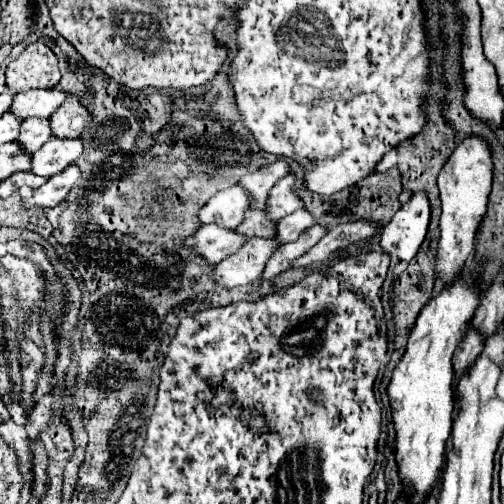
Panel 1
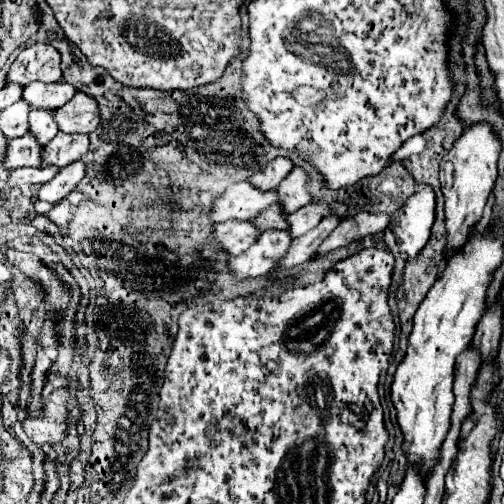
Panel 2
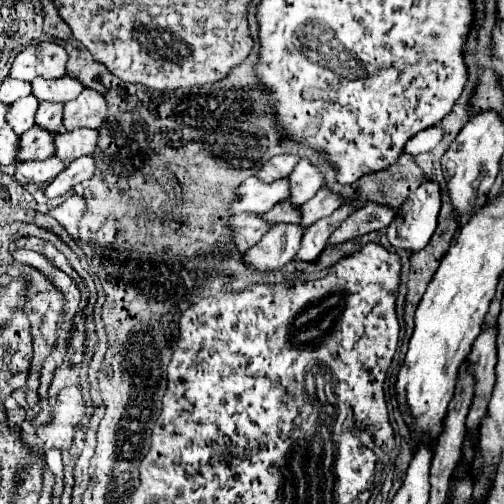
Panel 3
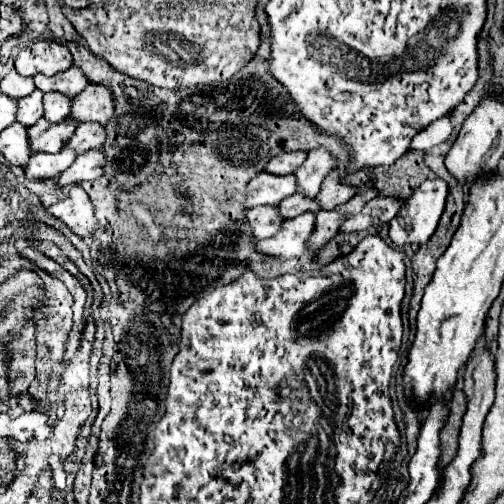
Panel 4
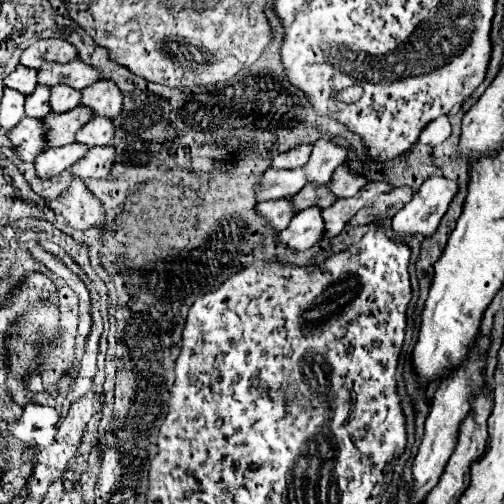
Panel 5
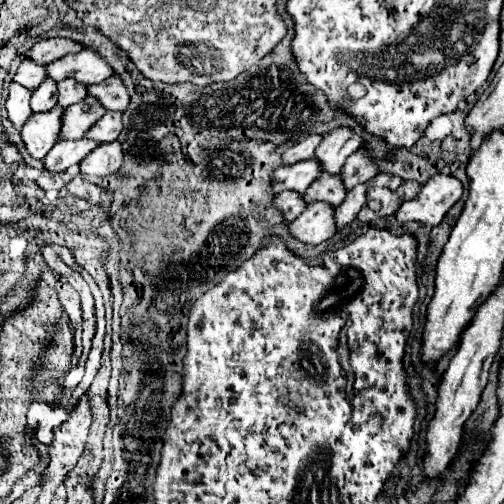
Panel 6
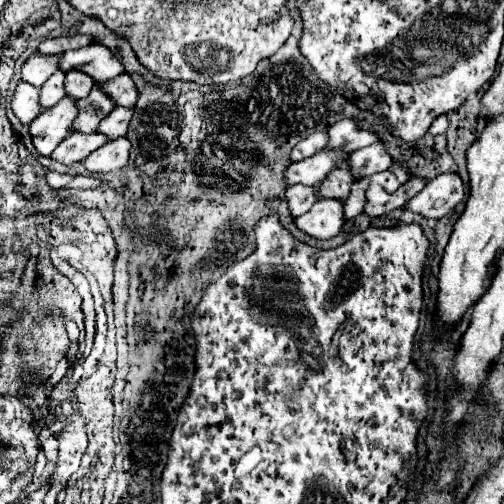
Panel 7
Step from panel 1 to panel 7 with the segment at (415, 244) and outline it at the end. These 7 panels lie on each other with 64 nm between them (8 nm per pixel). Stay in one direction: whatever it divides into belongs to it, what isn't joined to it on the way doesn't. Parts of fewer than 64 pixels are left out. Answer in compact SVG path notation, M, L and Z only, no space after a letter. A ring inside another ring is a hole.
M448 172L428 180L424 190L418 192L412 200L408 200L404 210L420 214L428 220L438 220L444 214L448 214L462 198L464 198L464 184L460 176Z

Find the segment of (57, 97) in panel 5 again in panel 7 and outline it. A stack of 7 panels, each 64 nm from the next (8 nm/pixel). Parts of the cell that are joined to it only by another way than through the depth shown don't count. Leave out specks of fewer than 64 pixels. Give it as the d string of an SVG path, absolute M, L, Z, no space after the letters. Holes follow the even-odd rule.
M72 70L68 72L66 80L64 80L64 90L66 90L66 96L68 98L74 98L74 100L80 100L84 96L88 96L88 92L92 90L94 82L90 76L86 76L84 72L78 72L78 70Z

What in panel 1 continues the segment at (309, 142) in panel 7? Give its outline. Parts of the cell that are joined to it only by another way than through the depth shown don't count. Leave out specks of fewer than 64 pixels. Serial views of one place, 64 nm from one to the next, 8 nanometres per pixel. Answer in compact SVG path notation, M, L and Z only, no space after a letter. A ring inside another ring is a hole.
M278 160L278 162L268 164L268 166L264 166L264 168L252 172L252 174L248 174L248 176L242 176L242 178L238 180L238 184L240 184L244 190L248 190L248 194L252 196L254 208L264 208L264 202L266 202L264 198L268 196L270 188L272 188L280 178L284 178L284 174L288 174L288 164L282 162L282 160Z

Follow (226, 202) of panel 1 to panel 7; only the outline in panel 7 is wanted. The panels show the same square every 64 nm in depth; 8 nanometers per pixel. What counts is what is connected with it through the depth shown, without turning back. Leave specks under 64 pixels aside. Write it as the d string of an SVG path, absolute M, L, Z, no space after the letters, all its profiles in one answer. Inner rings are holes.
M334 150L334 152L318 152L312 158L306 158L302 162L292 162L286 172L284 172L284 180L288 186L292 184L304 184L304 186L312 186L318 184L320 180L324 180L324 176L340 166L346 166L346 156L342 156L342 152Z

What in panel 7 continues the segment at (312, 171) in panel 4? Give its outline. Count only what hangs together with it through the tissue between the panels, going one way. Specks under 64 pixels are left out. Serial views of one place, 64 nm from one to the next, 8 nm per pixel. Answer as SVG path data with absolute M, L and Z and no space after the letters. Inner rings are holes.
M342 118L340 122L336 122L328 130L328 134L330 134L330 140L328 140L328 146L324 150L336 150L336 148L340 148L344 152L344 156L352 154L358 148L370 146L370 144L376 142L374 132L360 130L358 122L356 120L348 120L348 118Z

